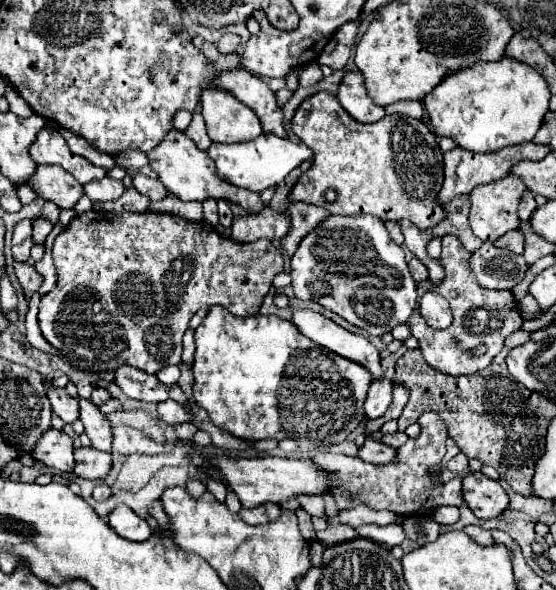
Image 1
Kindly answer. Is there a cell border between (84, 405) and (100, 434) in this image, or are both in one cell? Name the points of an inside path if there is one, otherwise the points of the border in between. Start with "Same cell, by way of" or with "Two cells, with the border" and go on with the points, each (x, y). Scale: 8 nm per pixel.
Same cell, by way of (95, 434)

